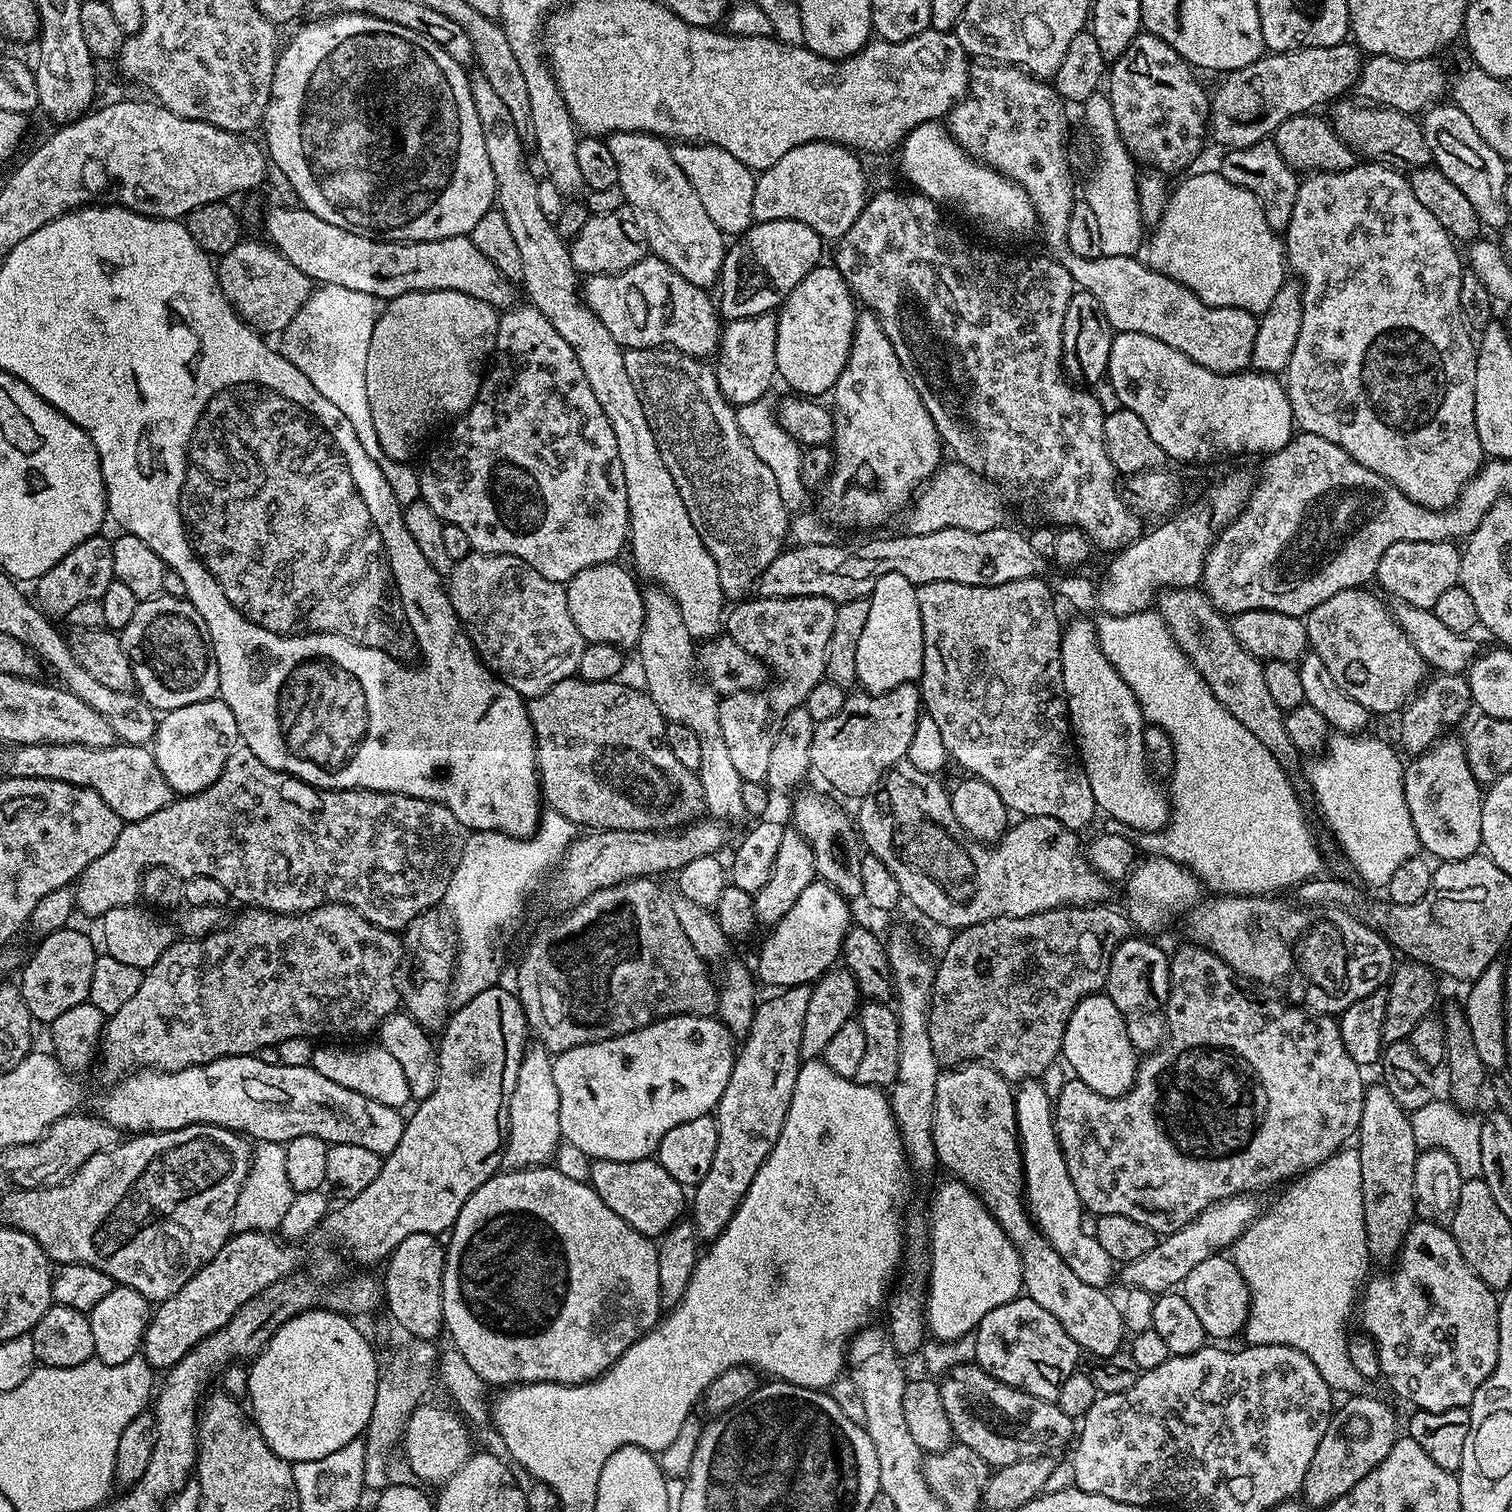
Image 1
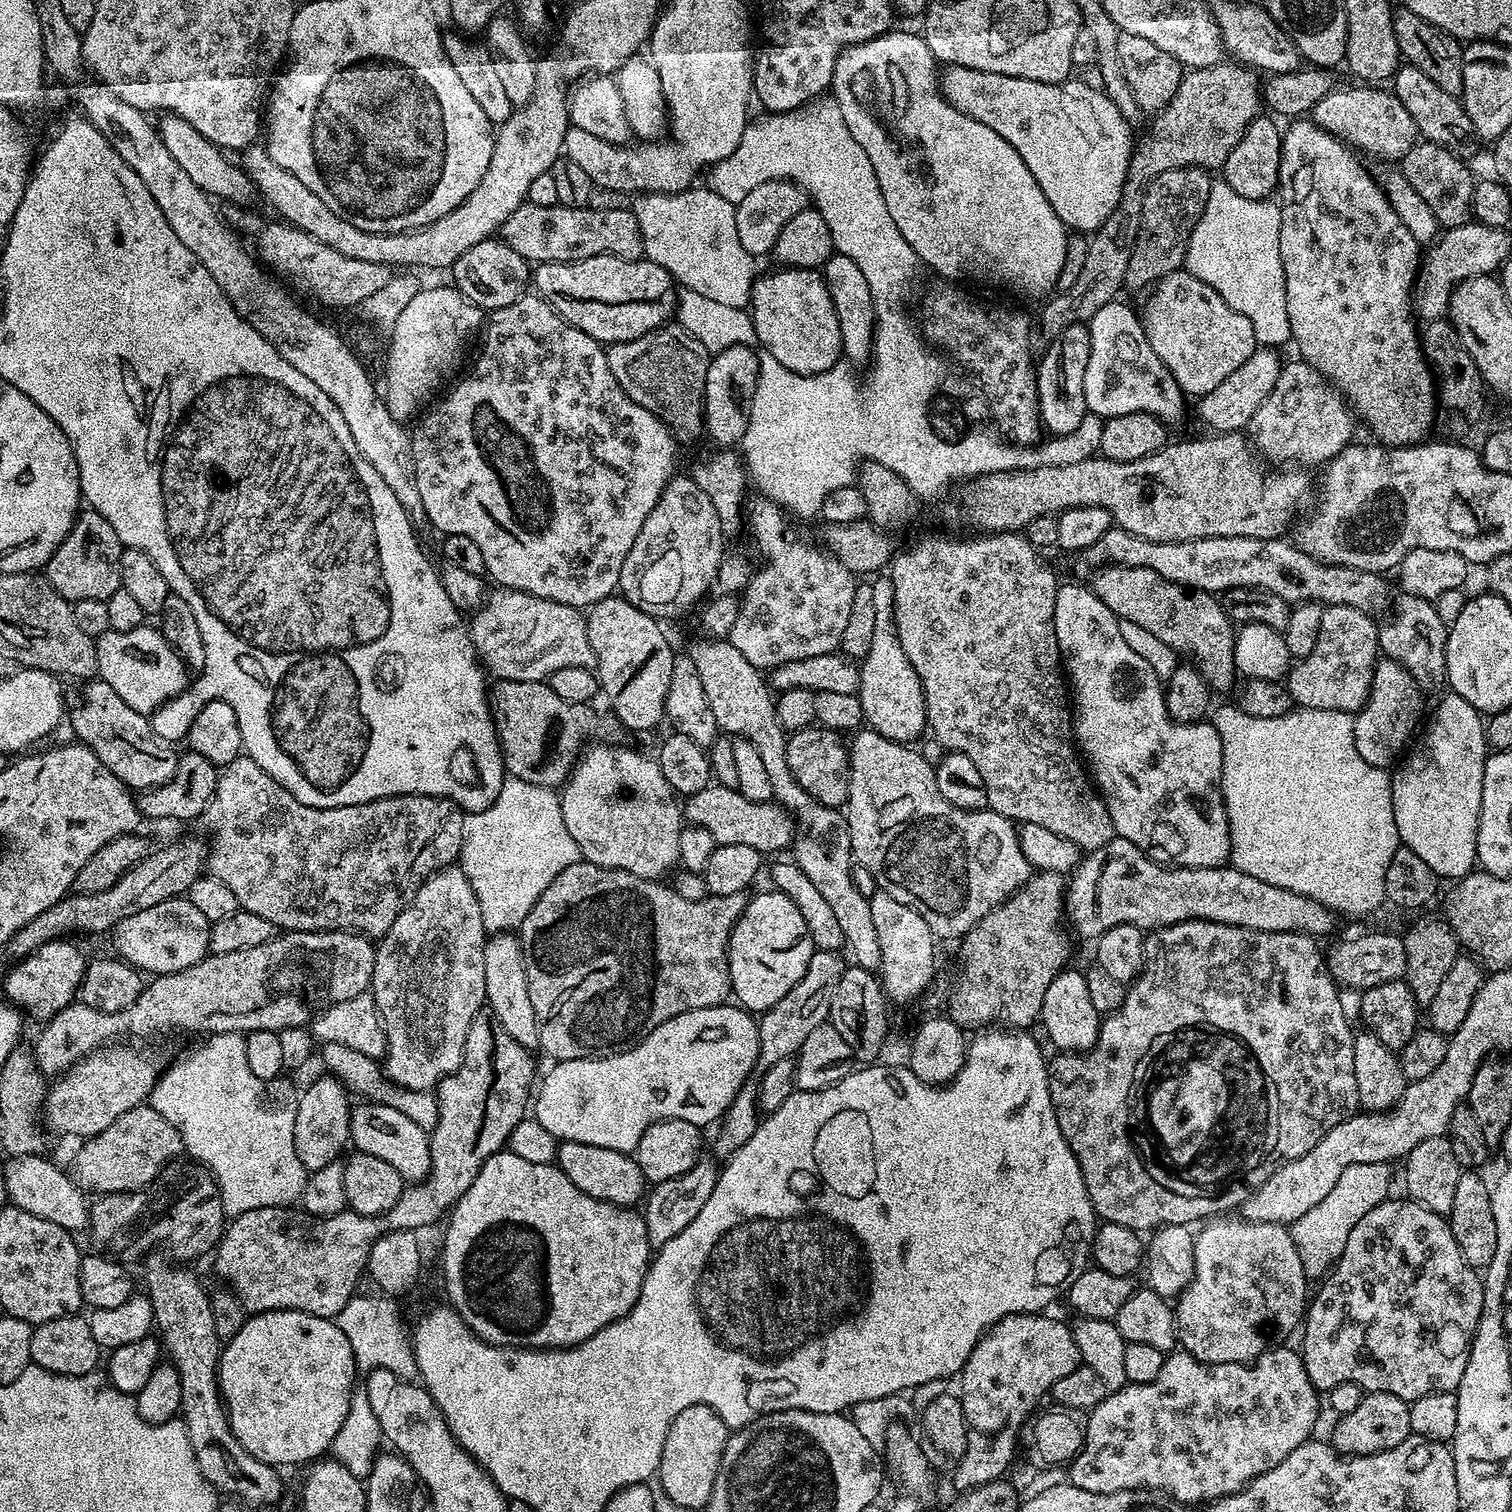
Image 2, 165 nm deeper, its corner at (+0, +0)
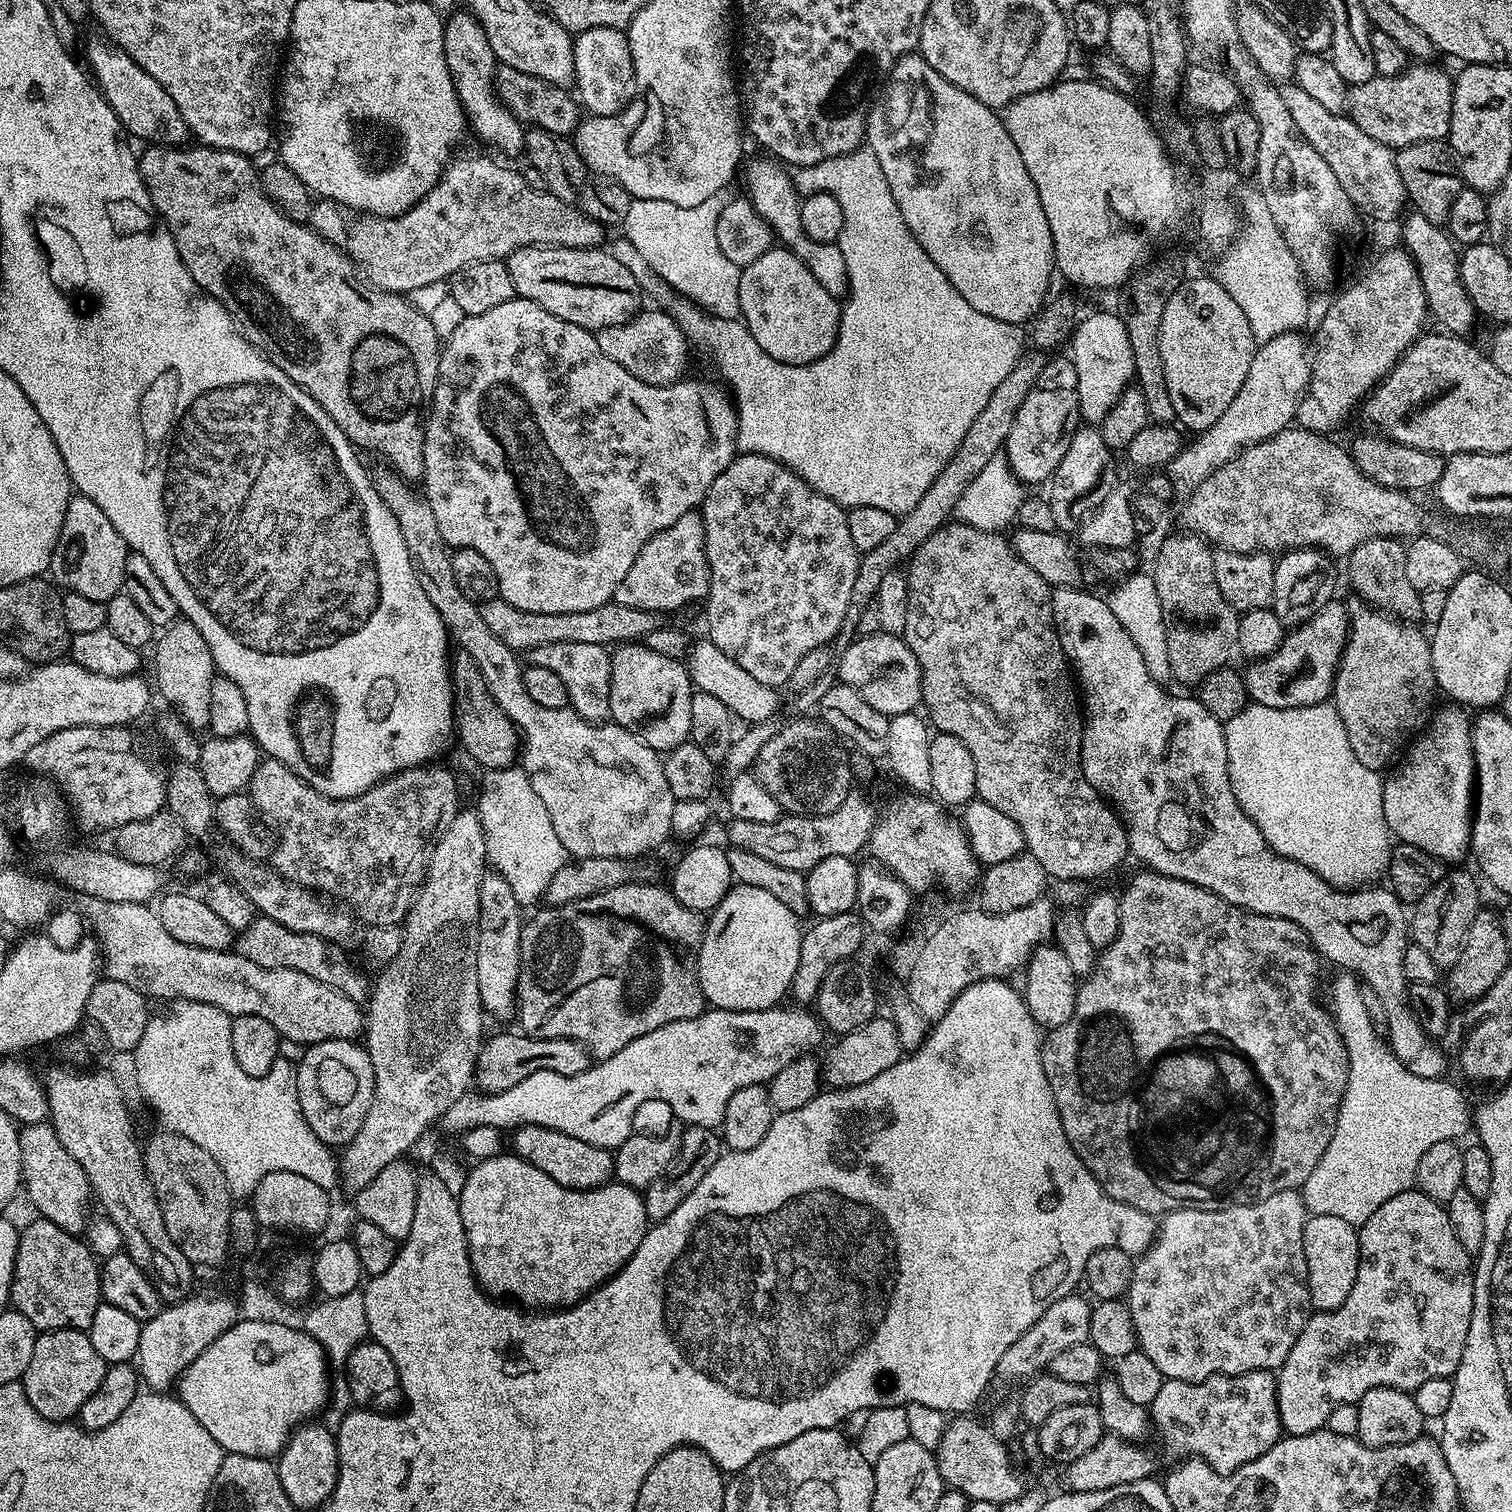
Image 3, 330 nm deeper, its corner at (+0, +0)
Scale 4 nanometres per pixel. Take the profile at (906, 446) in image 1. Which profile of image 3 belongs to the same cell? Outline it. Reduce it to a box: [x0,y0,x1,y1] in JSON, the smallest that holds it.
[742,158,848,298]

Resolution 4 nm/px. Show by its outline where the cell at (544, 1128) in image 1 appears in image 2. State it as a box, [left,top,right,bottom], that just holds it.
[484,932,540,1050]

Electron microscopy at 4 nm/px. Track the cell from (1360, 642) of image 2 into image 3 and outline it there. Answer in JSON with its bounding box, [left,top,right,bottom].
[1243,598,1348,708]

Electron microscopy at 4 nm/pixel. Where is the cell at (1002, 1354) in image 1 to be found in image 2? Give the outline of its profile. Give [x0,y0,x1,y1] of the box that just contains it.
[950,1312,1081,1493]

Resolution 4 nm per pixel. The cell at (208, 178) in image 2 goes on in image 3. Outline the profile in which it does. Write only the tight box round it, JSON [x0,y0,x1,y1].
[86,34,190,146]

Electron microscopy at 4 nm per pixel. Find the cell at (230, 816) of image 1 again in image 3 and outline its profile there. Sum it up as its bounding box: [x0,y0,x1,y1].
[250,759,461,928]

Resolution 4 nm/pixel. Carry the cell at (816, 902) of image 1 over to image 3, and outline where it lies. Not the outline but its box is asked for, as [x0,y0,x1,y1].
[696,884,802,1012]

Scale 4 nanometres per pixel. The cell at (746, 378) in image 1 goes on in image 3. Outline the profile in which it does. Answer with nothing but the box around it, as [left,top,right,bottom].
[422,298,738,614]

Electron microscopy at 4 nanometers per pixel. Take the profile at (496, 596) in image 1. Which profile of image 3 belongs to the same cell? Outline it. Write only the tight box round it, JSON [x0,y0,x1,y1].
[530,642,612,722]

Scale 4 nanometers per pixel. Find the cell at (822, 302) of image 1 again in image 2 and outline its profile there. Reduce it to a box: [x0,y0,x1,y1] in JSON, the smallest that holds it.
[750,267,842,376]

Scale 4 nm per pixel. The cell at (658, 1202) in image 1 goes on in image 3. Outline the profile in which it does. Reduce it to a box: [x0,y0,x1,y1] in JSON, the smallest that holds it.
[511,1124,614,1190]

